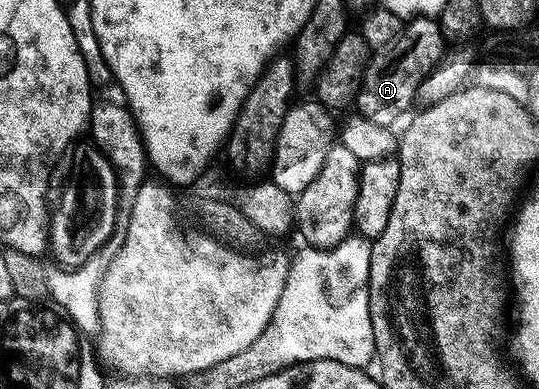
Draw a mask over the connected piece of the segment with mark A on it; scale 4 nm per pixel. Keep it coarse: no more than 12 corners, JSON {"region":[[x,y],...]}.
{"region":[[434,17],[372,53],[358,113],[394,127],[444,57]]}

